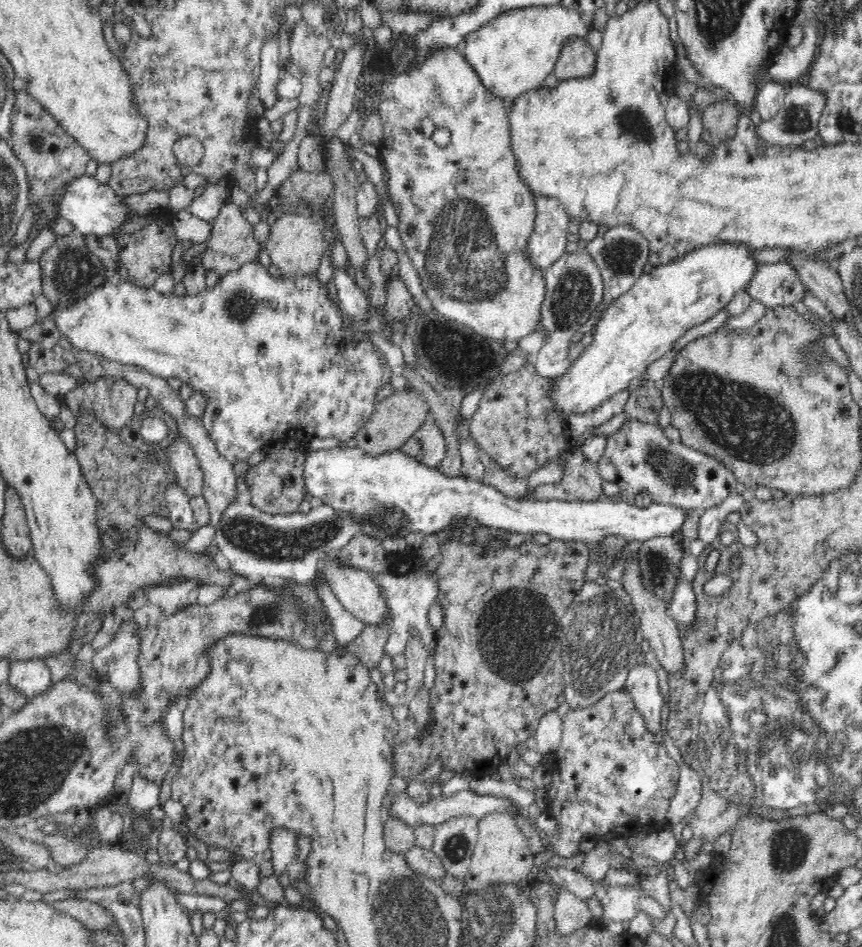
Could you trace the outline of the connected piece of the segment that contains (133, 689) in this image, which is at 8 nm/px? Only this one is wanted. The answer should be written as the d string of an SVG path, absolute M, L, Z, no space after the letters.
M131 619L120 624L110 643L94 652L95 670L107 678L121 696L135 697L139 693L141 687L141 672L137 663L139 648L137 624Z

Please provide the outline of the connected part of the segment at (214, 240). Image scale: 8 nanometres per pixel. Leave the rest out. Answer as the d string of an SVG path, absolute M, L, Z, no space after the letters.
M225 204L214 220L211 234L203 247L202 259L199 261L204 265L204 272L213 269L220 278L227 272L237 271L244 263L260 260L260 245L255 239L254 226L247 221L240 208L241 205Z

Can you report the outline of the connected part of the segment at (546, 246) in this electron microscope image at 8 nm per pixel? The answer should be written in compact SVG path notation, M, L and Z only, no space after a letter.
M535 196L536 216L532 236L526 244L526 257L542 272L565 252L570 216L554 197Z

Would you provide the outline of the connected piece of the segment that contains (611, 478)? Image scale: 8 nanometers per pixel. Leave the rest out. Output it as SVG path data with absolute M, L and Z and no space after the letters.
M626 419L618 431L606 436L606 448L597 466L601 478L618 485L629 500L633 500L638 493L646 493L651 496L654 503L679 506L685 510L694 508L702 512L718 506L738 484L736 476L719 460L681 442L670 441L657 423L648 424L640 420Z

